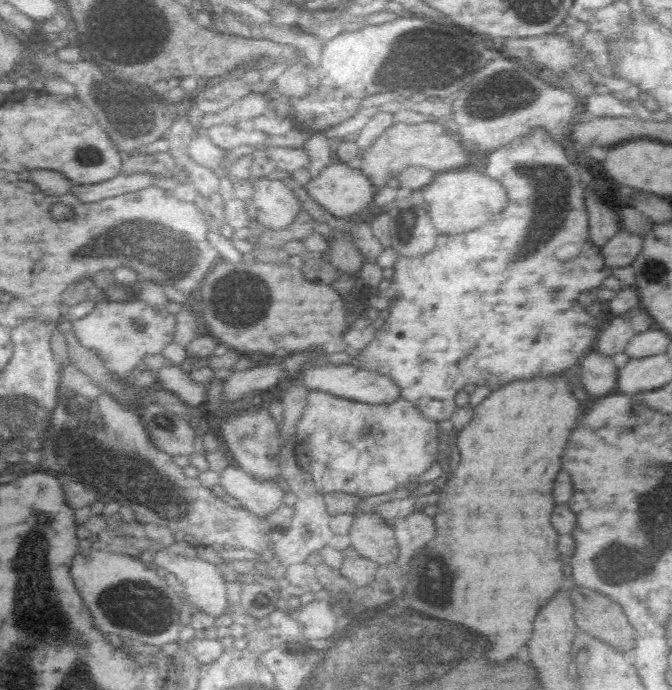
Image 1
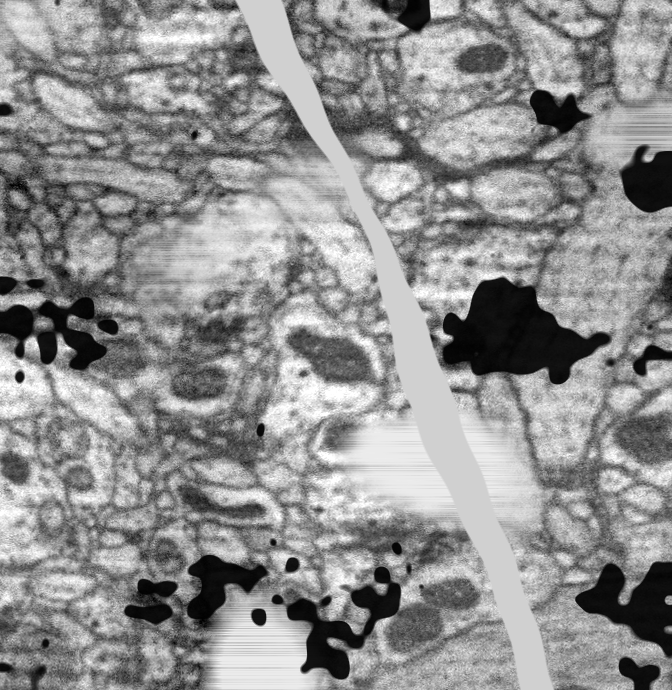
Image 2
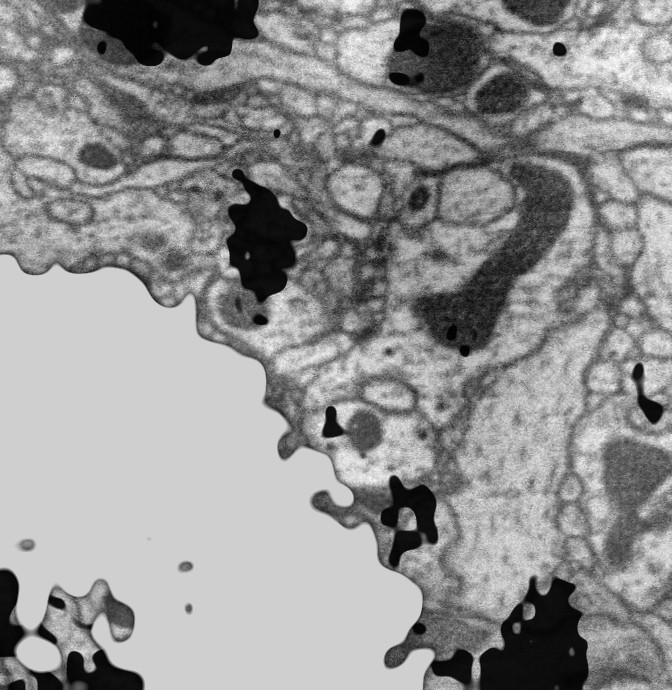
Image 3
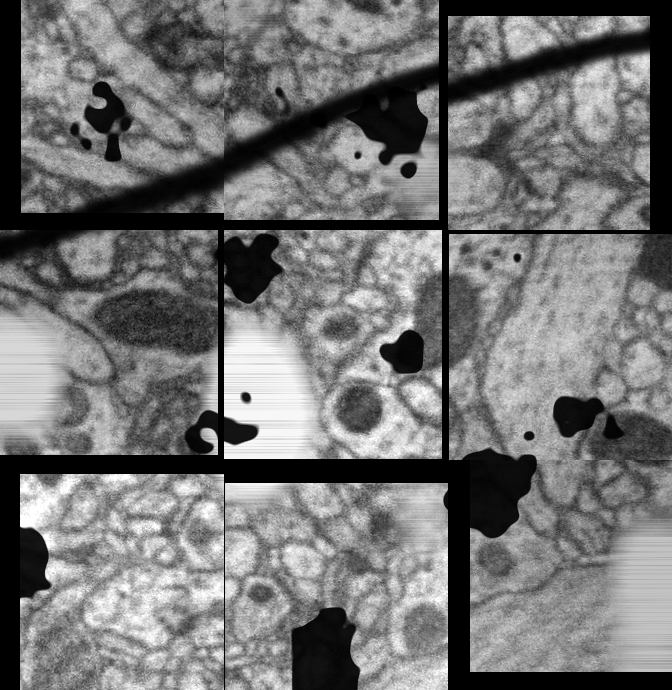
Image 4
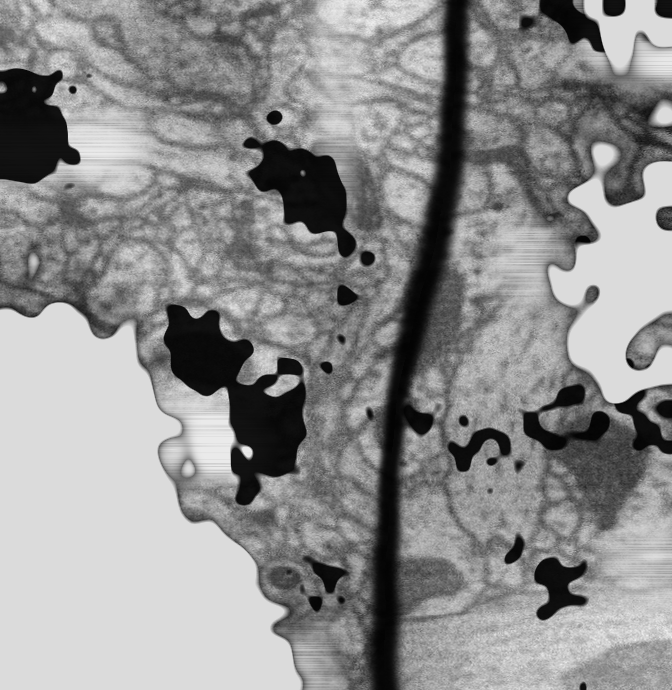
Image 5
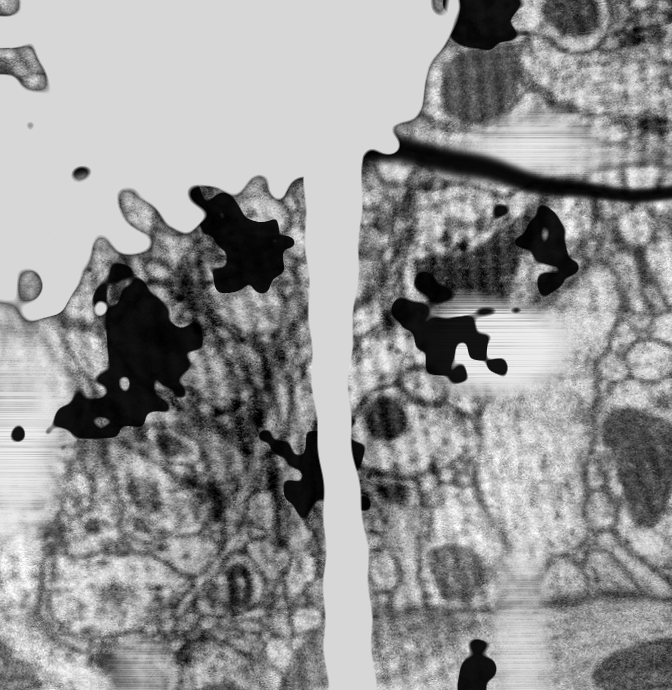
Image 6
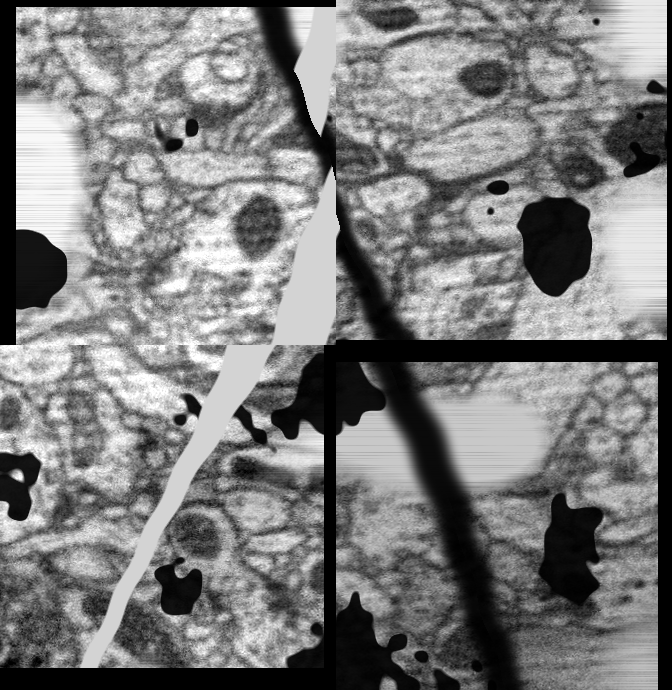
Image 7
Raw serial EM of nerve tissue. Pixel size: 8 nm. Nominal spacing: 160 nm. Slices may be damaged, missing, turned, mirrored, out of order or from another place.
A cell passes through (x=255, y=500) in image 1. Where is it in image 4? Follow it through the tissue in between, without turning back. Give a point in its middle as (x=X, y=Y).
(x=302, y=561)

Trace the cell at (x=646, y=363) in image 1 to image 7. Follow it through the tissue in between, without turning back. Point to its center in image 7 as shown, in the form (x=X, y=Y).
(x=627, y=414)

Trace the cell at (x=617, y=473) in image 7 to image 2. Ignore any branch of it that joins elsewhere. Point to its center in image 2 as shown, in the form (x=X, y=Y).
(x=669, y=436)

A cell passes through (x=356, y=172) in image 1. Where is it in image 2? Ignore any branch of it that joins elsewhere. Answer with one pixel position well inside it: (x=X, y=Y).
(x=390, y=181)

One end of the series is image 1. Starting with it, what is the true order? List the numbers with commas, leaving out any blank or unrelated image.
1, 3, 6, 5, 4, 2, 7

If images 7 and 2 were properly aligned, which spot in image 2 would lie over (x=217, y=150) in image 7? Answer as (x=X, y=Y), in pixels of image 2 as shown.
(x=183, y=165)

